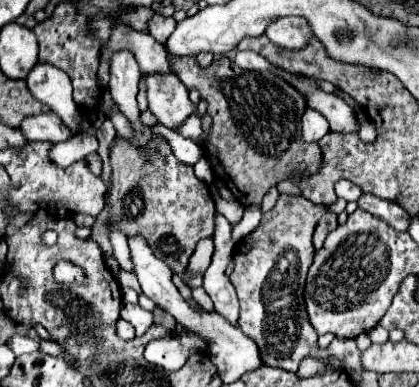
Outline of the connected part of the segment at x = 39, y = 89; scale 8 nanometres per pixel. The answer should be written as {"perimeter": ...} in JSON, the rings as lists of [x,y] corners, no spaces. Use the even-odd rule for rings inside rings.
{"perimeter":[[[37,64],[27,76],[27,86],[31,94],[45,106],[49,106],[73,132],[79,132],[79,108],[71,98],[69,76],[51,66]]]}

